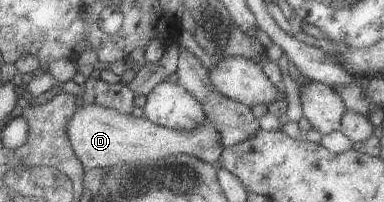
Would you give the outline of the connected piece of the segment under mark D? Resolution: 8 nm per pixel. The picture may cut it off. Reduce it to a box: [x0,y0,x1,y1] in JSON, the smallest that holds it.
[68,102,223,169]

